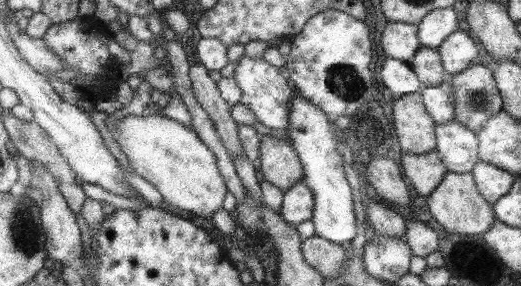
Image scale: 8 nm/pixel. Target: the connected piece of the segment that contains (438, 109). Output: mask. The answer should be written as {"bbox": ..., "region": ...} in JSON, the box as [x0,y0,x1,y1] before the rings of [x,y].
{"bbox":[420,78,454,126],"region":[[[449,78],[441,85],[423,87],[420,94],[428,114],[433,118],[437,126],[454,121],[454,91]]]}

